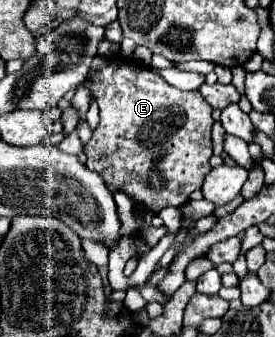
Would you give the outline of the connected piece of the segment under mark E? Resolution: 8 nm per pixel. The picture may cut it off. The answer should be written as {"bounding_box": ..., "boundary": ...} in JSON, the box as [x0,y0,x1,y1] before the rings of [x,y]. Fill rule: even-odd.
{"bounding_box":[84,55,212,215],"boundary":[[[96,55],[88,77],[90,97],[100,109],[100,123],[84,147],[86,167],[100,173],[112,193],[124,191],[132,203],[152,211],[154,215],[164,207],[182,207],[188,203],[188,195],[200,189],[204,175],[212,169],[208,163],[212,157],[212,107],[200,99],[200,91],[180,91],[168,85],[150,67],[140,67],[134,60],[131,62],[121,56],[106,59]]]}

